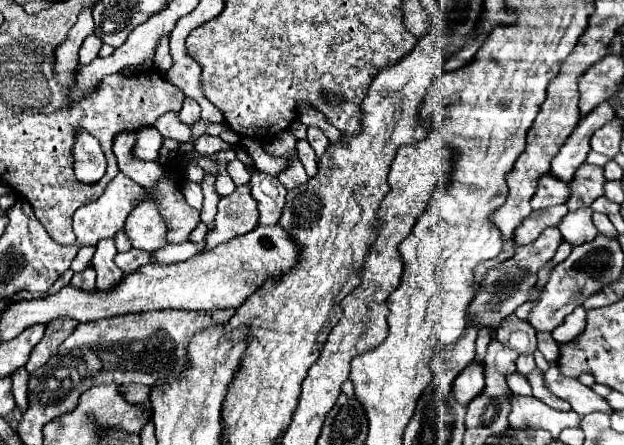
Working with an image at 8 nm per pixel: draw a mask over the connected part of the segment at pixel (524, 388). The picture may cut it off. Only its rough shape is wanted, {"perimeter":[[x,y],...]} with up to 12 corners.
{"perimeter":[[517,370],[507,376],[507,386],[529,396],[531,386]]}

